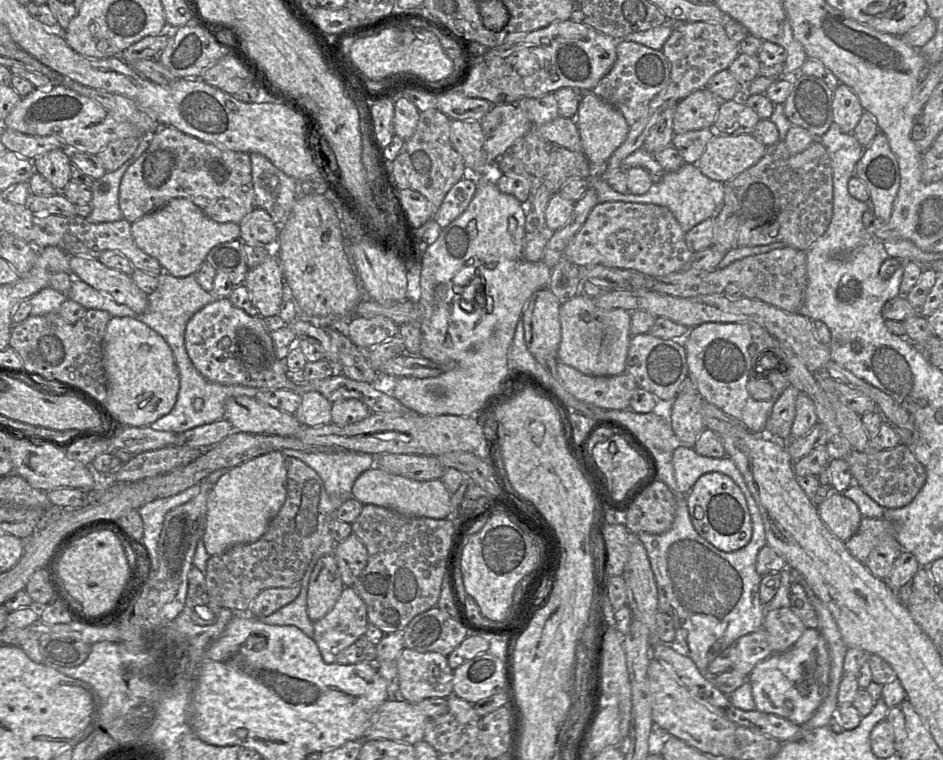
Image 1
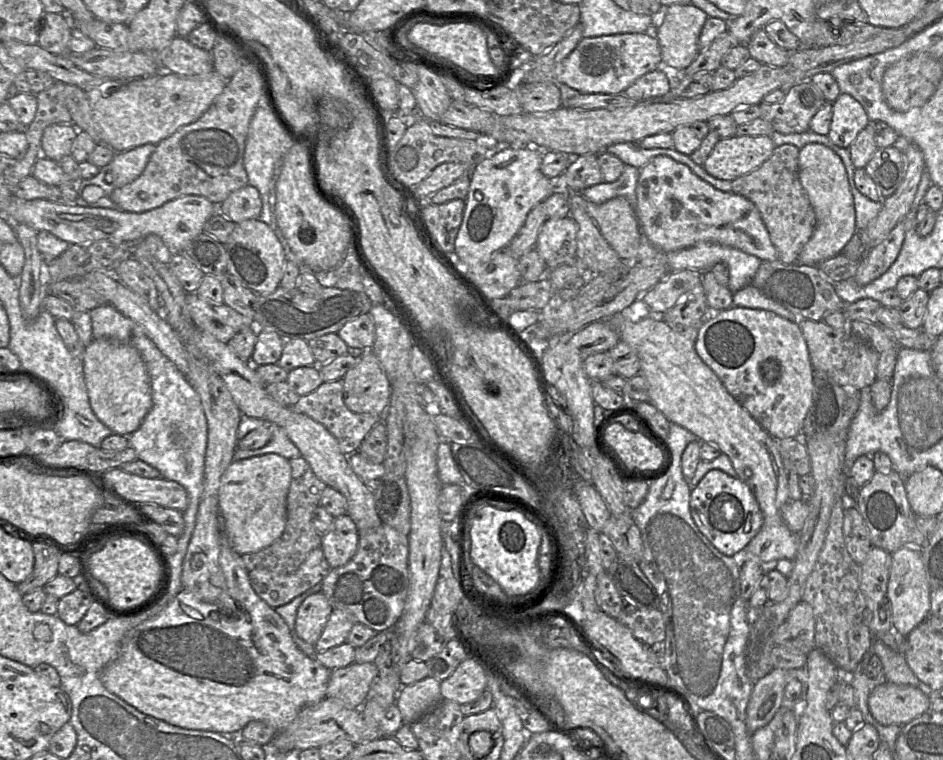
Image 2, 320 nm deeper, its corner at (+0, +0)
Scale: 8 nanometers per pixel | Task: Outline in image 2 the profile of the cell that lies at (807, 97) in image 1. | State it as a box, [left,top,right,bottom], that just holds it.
[759,80,826,134]

